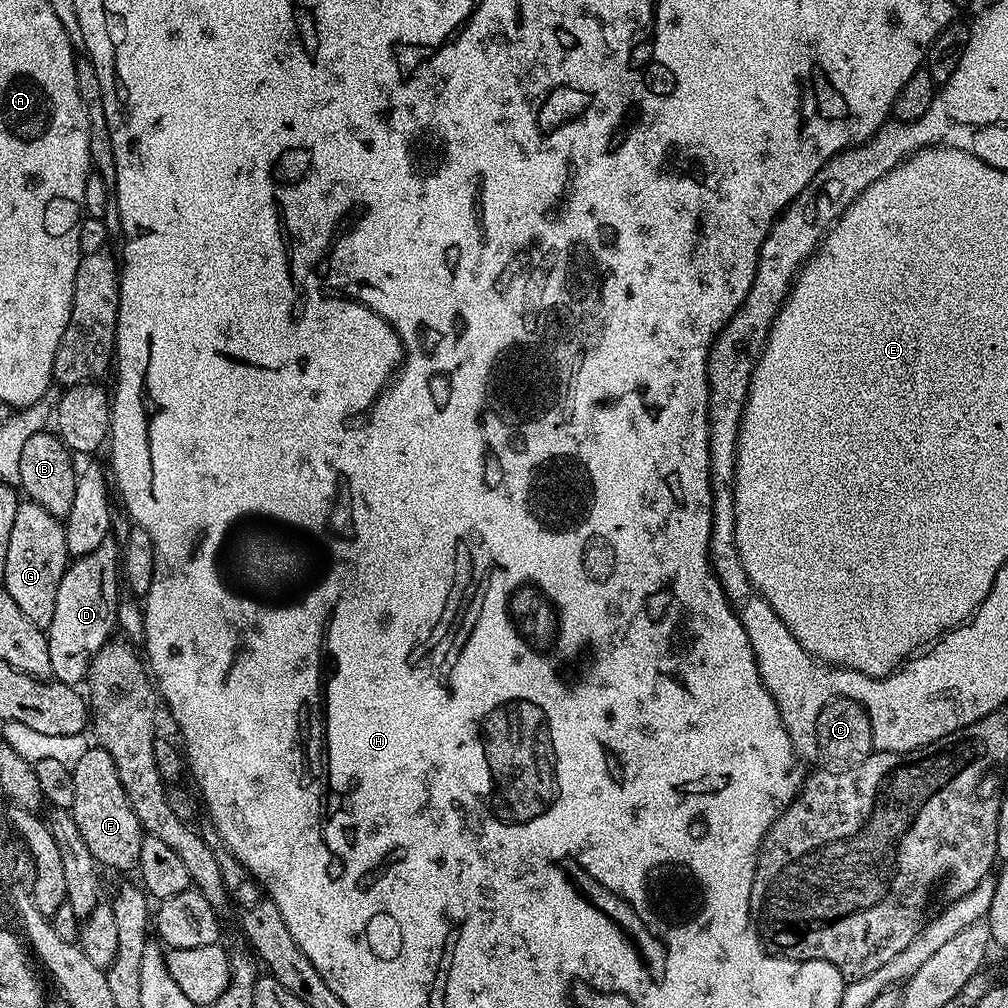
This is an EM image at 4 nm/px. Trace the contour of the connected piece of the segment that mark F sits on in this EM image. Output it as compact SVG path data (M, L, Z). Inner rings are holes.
M90 746L71 770L74 778L74 802L70 811L97 865L104 870L113 868L116 872L139 869L142 842L146 833L140 827L126 798L126 790L122 790L114 758L110 758L104 748Z

